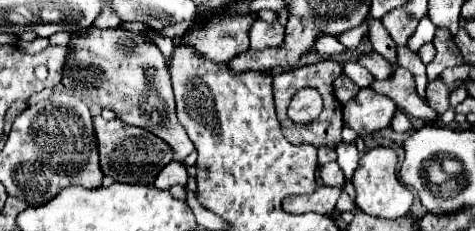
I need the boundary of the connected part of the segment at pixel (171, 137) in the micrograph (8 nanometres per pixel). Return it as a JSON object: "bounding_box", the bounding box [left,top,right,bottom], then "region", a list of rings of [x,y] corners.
{"bounding_box":[62,27,194,163],"region":[[[90,27],[78,33],[80,35],[74,37],[70,43],[78,49],[78,53],[74,53],[74,57],[70,57],[70,61],[66,63],[62,85],[70,91],[88,91],[90,101],[94,103],[96,87],[110,87],[106,91],[104,107],[116,111],[118,119],[128,125],[150,129],[150,133],[158,135],[172,147],[174,161],[184,163],[184,159],[194,151],[194,145],[176,119],[170,75],[160,49],[156,45],[146,45],[140,39],[140,33],[128,33],[120,29]]]}

